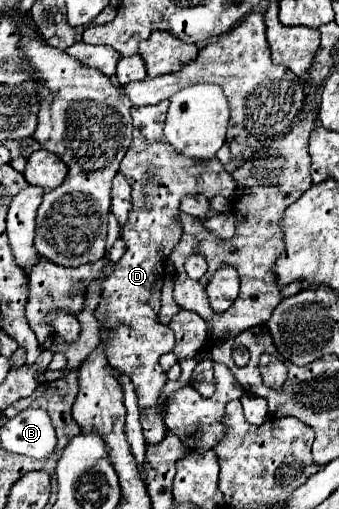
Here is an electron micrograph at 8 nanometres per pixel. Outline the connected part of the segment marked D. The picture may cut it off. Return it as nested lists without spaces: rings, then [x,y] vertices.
[[[168,101],[150,107],[132,107],[134,137],[120,163],[120,173],[132,187],[132,211],[120,231],[120,237],[126,243],[126,253],[114,265],[112,275],[102,281],[102,299],[94,309],[94,317],[98,321],[106,321],[106,325],[114,329],[114,337],[106,341],[106,357],[114,369],[132,379],[140,407],[158,405],[160,391],[168,379],[158,363],[158,357],[174,349],[174,331],[158,321],[158,309],[164,283],[164,263],[182,235],[182,229],[176,223],[180,201],[182,197],[194,193],[202,193],[208,199],[214,195],[228,199],[236,189],[236,181],[228,171],[224,171],[216,157],[202,161],[182,157],[182,153],[174,151],[162,133],[166,109]]]

